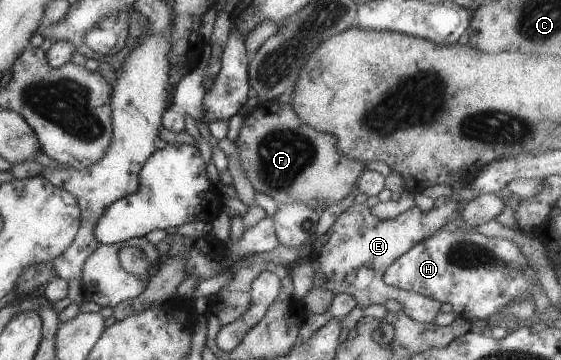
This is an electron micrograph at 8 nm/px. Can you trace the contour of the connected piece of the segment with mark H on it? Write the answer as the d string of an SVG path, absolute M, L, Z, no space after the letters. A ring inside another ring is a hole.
M463 229L455 232L438 231L430 238L420 241L398 257L384 273L384 282L387 285L422 293L425 297L441 303L451 303L457 317L465 318L470 322L476 319L487 320L516 299L531 296L527 291L531 281L539 282L536 272L529 266L527 259L514 242L479 233L467 233Z

